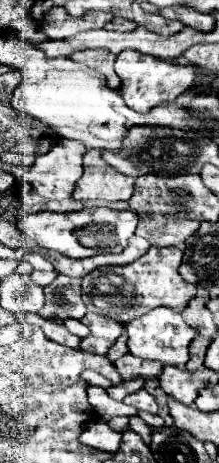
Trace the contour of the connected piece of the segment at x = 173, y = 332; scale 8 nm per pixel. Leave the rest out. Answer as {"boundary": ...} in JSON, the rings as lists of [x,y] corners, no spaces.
{"boundary":[[[156,307],[148,315],[142,315],[130,323],[126,323],[128,331],[128,349],[132,355],[142,359],[160,361],[162,365],[176,365],[182,367],[188,361],[188,345],[198,335],[194,327],[190,327],[178,311],[172,311],[168,307]]]}

